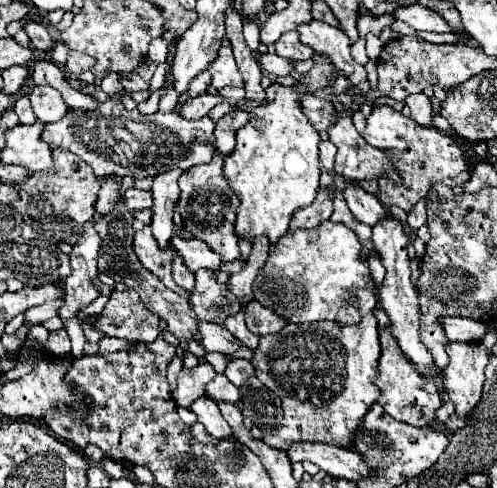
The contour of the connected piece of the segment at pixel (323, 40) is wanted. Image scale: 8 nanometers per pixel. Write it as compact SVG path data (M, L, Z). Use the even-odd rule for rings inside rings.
M308 21L308 23L300 23L296 27L300 41L308 47L312 47L318 53L324 53L330 57L330 61L334 63L334 67L348 77L348 81L352 85L360 85L366 81L366 69L362 65L358 65L352 55L350 55L350 41L344 33L340 33L338 27L330 27L324 21Z

